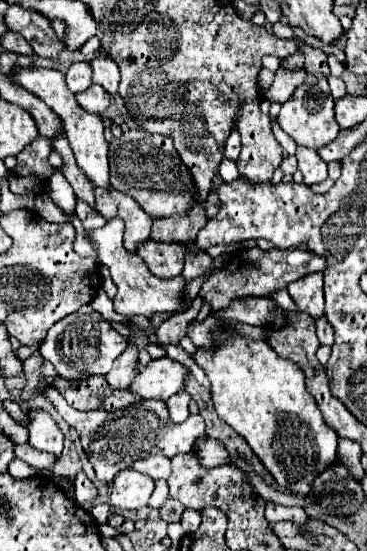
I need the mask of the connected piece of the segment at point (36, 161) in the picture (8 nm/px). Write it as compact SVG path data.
M38 136L34 142L30 142L30 146L26 146L16 158L18 158L18 164L16 164L16 174L18 176L30 176L30 174L36 174L36 176L42 176L42 178L48 178L54 168L48 164L48 154L52 152L52 146L50 146L50 140L48 138L42 138Z

